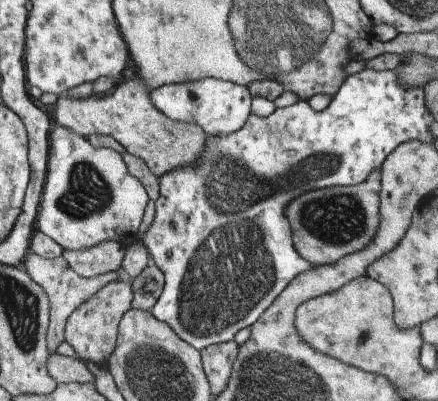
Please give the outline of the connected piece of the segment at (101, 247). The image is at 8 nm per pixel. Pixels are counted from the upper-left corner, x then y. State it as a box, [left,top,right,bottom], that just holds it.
[63,240,126,277]

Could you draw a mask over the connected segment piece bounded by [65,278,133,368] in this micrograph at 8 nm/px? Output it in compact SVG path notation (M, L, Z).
M125 278L108 283L70 314L65 326L65 341L72 346L80 358L96 362L99 366L106 368L107 358L113 354L115 349L120 319L132 307L131 282L132 280Z

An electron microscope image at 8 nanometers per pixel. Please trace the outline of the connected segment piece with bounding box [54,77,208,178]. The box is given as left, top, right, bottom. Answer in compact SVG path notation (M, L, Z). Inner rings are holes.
M140 78L115 87L107 96L94 95L73 99L62 94L54 110L56 124L70 129L85 139L92 135L110 135L132 156L140 158L158 177L196 163L203 154L208 135L196 123L168 118L150 100L150 88Z

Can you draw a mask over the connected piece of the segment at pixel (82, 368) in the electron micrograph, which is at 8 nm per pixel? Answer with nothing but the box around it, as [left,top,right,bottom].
[46,353,94,384]

